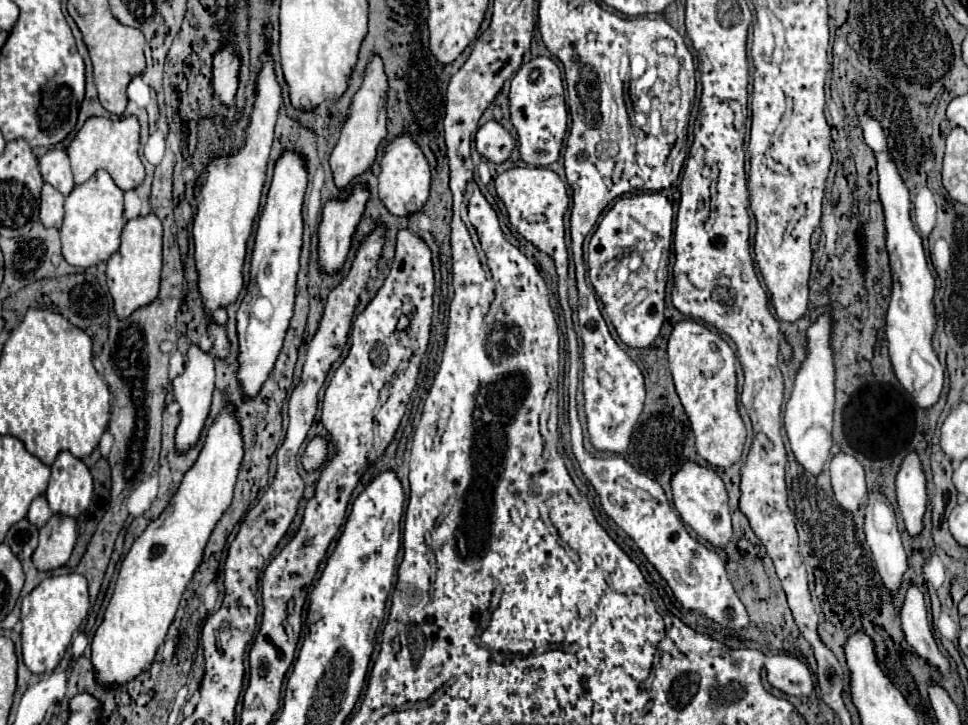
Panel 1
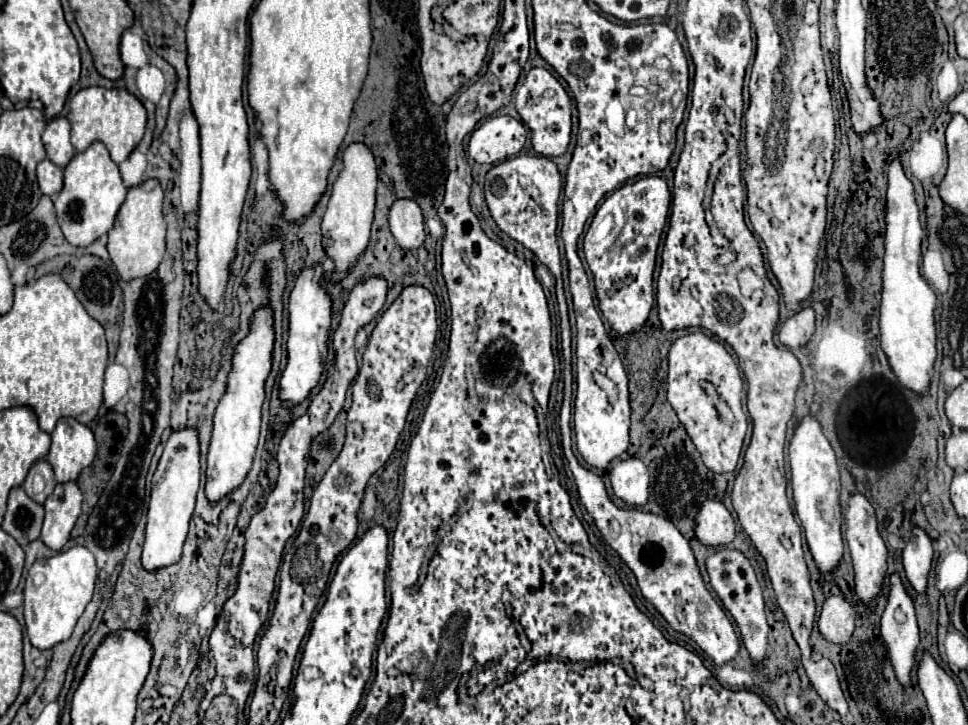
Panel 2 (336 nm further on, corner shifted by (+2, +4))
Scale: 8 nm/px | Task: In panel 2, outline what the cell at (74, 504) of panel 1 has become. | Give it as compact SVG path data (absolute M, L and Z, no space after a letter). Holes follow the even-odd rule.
M61 418L51 440L53 444L47 454L47 462L55 472L55 480L59 484L77 482L81 470L93 462L97 452L91 430L73 418Z

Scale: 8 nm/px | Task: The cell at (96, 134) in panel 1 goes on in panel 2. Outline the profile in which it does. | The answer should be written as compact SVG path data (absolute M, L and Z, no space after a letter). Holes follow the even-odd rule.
M85 88L79 90L69 102L69 124L71 124L71 144L75 152L85 152L93 142L103 142L115 164L121 164L137 148L145 134L147 114L143 104L127 90L105 90L105 88Z

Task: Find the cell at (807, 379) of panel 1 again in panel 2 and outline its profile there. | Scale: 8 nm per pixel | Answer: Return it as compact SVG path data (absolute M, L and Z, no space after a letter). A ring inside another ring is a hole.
M809 414L795 426L789 444L789 464L791 464L791 488L801 526L805 528L809 550L819 566L819 570L833 570L843 554L841 540L841 506L839 506L839 466L835 452L825 438L821 424Z

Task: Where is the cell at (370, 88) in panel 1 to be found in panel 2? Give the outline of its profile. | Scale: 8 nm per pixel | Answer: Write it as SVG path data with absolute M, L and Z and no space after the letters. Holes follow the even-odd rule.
M353 142L343 152L343 170L333 184L333 192L323 216L323 246L327 254L335 260L335 274L331 280L339 282L347 268L355 264L357 256L369 244L369 230L373 222L375 208L375 188L377 188L377 164L373 152L363 142Z

